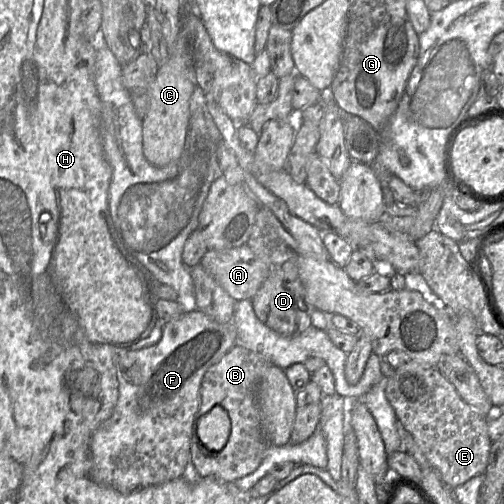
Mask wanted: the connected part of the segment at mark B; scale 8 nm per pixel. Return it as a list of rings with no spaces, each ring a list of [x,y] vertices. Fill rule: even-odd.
[[[236,343],[219,362],[212,365],[205,373],[201,382],[201,401],[196,413],[190,447],[190,462],[200,478],[214,478],[226,483],[233,483],[254,472],[261,464],[270,444],[262,430],[256,392],[260,378],[268,365],[273,364]],[[216,405],[220,405],[227,411],[231,420],[231,433],[225,447],[214,452],[208,450],[199,440],[196,423],[201,416]]]

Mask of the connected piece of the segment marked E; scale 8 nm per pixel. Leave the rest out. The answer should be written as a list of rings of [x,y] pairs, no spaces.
[[[409,360],[387,378],[385,396],[398,422],[413,436],[428,462],[447,486],[455,489],[472,477],[485,473],[493,443],[488,434],[488,417],[464,402],[455,387],[436,368],[427,368]]]

